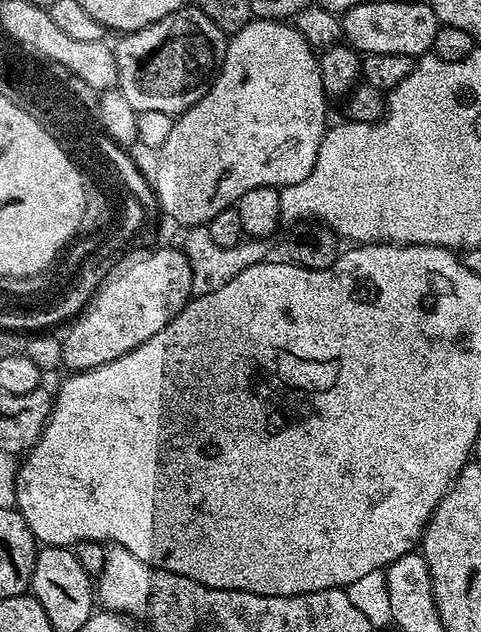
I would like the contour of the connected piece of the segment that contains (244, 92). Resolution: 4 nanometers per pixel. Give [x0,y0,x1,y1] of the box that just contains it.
[154,18,330,226]

